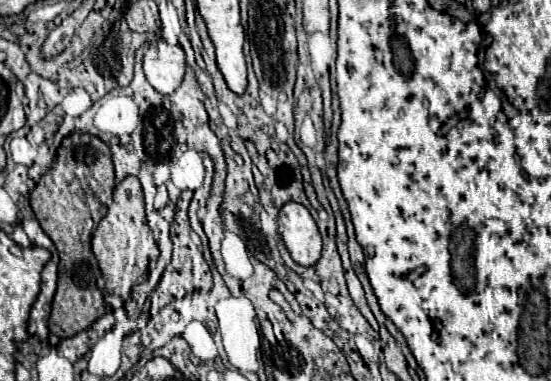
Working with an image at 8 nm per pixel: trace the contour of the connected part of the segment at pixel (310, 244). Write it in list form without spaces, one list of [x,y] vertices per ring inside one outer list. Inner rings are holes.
[[[287,202],[279,212],[279,234],[301,266],[311,266],[321,256],[321,234],[309,210],[297,202]]]

